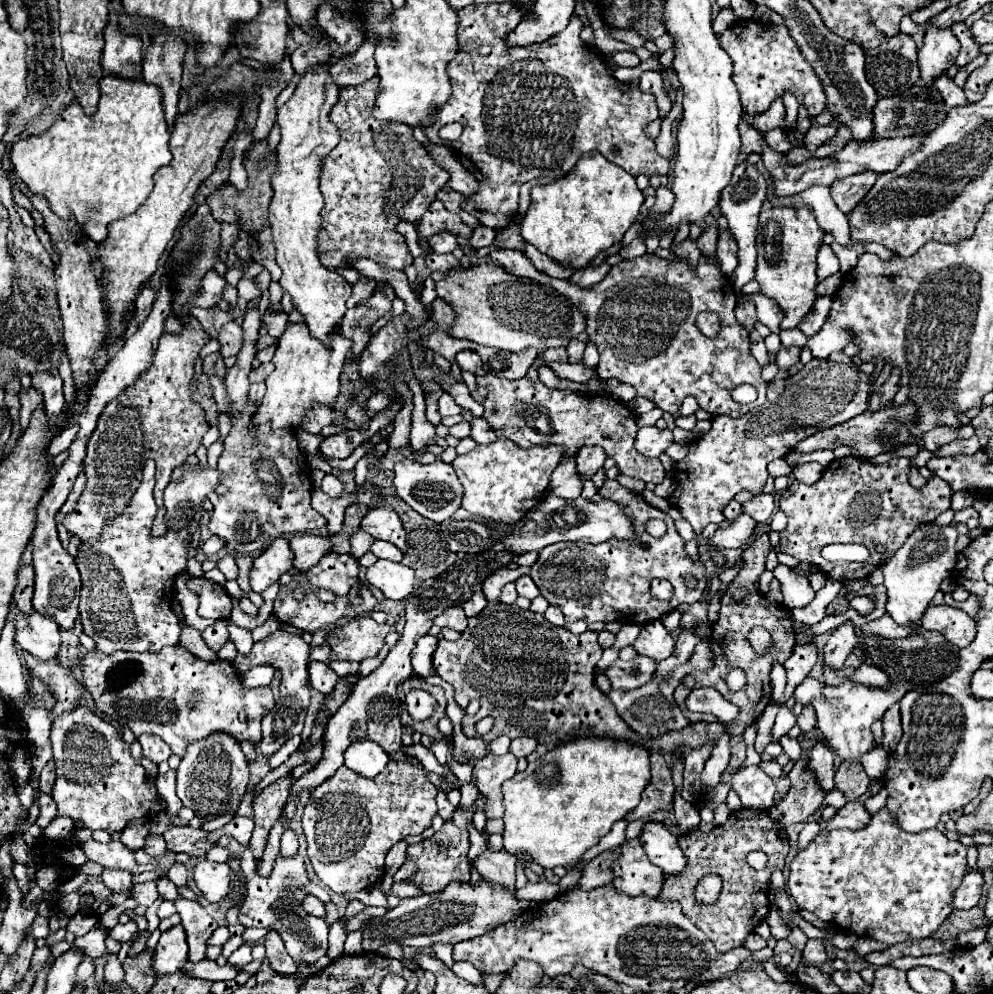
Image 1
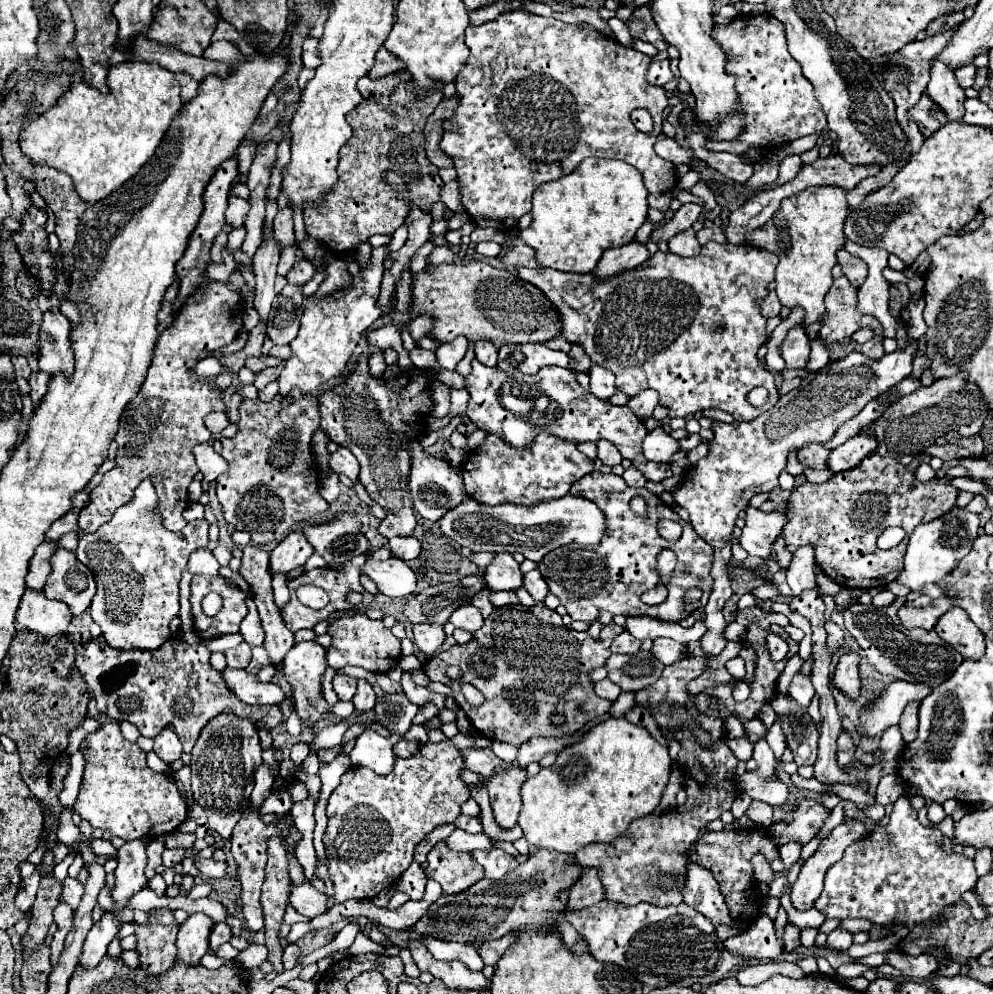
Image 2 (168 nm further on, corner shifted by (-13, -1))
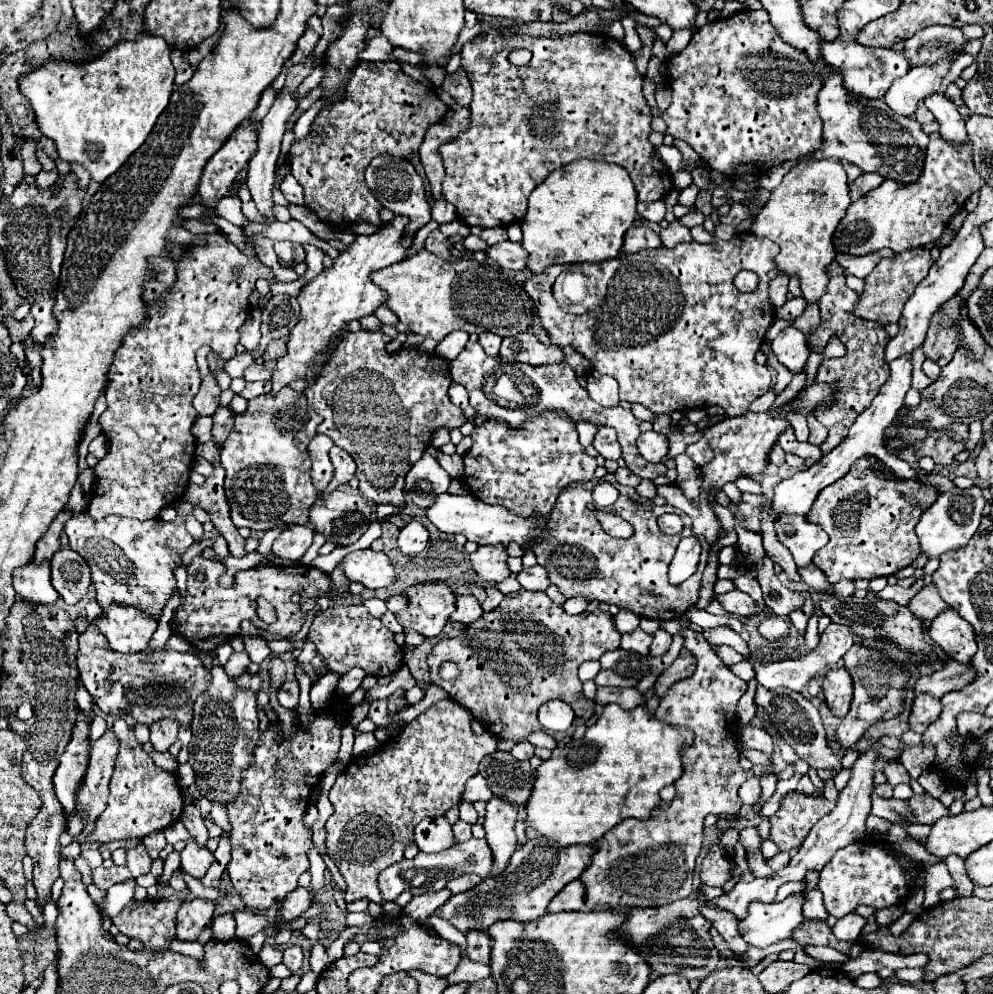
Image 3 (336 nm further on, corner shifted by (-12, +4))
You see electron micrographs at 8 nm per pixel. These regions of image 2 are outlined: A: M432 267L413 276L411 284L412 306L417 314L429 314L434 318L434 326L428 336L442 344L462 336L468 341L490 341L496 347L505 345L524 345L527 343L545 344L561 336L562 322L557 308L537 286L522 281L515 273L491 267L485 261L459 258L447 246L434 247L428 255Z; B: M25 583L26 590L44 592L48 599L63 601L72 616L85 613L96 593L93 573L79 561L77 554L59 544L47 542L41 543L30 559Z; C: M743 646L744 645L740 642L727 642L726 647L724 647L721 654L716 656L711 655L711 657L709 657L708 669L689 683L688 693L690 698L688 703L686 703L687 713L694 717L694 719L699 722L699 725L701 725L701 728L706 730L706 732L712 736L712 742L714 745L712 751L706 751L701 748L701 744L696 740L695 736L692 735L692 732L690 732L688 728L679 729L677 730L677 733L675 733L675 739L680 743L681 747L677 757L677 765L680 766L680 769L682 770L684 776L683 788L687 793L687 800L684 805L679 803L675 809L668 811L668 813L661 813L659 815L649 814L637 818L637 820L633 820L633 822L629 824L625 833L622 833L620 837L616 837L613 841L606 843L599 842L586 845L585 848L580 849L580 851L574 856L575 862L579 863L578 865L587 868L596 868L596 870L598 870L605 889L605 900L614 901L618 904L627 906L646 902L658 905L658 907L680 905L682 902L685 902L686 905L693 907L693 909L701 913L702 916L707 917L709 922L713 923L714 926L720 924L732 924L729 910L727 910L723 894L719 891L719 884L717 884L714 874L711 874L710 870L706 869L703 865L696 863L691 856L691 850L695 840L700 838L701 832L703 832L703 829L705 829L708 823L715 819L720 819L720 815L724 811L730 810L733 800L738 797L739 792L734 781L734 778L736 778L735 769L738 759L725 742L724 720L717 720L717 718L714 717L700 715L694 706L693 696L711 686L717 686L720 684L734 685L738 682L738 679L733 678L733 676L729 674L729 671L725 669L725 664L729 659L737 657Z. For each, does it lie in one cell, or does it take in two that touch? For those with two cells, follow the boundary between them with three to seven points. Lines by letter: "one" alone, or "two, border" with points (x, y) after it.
A: one
B: two, border (60, 546), (49, 559), (51, 568), (43, 587), (44, 591)
C: two, border (690, 855), (685, 860), (684, 882), (681, 887), (683, 901)

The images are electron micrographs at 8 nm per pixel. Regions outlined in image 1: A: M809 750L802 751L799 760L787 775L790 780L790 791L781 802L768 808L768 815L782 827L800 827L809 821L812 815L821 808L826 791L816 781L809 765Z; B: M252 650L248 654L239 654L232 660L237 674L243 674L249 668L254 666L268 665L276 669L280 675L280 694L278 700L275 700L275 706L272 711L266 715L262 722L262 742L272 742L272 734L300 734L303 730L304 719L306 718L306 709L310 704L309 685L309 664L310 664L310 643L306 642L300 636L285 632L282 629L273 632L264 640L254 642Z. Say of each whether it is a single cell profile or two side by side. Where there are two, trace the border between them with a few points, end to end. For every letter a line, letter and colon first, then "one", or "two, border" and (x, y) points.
A: one
B: one

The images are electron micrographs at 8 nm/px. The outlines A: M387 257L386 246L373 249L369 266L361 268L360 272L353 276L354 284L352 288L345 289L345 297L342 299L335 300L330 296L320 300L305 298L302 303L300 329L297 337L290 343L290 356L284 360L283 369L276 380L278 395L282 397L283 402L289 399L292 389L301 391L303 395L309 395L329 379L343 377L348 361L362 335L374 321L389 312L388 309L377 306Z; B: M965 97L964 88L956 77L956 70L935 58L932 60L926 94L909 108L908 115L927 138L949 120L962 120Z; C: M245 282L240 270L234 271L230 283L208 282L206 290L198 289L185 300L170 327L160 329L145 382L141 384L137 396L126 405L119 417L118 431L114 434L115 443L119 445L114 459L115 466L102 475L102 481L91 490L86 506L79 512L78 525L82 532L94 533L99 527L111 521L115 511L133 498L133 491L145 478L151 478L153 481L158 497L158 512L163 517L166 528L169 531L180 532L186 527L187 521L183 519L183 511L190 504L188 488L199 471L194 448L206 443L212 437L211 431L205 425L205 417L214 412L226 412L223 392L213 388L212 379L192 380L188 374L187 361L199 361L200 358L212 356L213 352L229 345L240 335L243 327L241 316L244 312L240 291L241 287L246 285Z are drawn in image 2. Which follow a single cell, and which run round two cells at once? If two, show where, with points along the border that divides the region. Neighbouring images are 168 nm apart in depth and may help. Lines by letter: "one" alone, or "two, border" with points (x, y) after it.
A: one
B: two, border (925, 94), (932, 99), (949, 119)
C: one

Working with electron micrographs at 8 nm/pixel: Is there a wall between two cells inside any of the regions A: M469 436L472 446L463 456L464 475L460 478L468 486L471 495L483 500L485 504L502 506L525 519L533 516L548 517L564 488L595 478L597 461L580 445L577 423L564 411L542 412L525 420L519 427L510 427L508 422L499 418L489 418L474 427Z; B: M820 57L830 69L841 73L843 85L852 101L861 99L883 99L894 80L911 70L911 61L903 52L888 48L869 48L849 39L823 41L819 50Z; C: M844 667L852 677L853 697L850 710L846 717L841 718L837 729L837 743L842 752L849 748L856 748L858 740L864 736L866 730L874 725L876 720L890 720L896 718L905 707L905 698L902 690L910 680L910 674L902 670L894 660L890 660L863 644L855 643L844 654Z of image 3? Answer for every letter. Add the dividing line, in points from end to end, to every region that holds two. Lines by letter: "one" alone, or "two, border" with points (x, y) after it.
A: one
B: one
C: one

